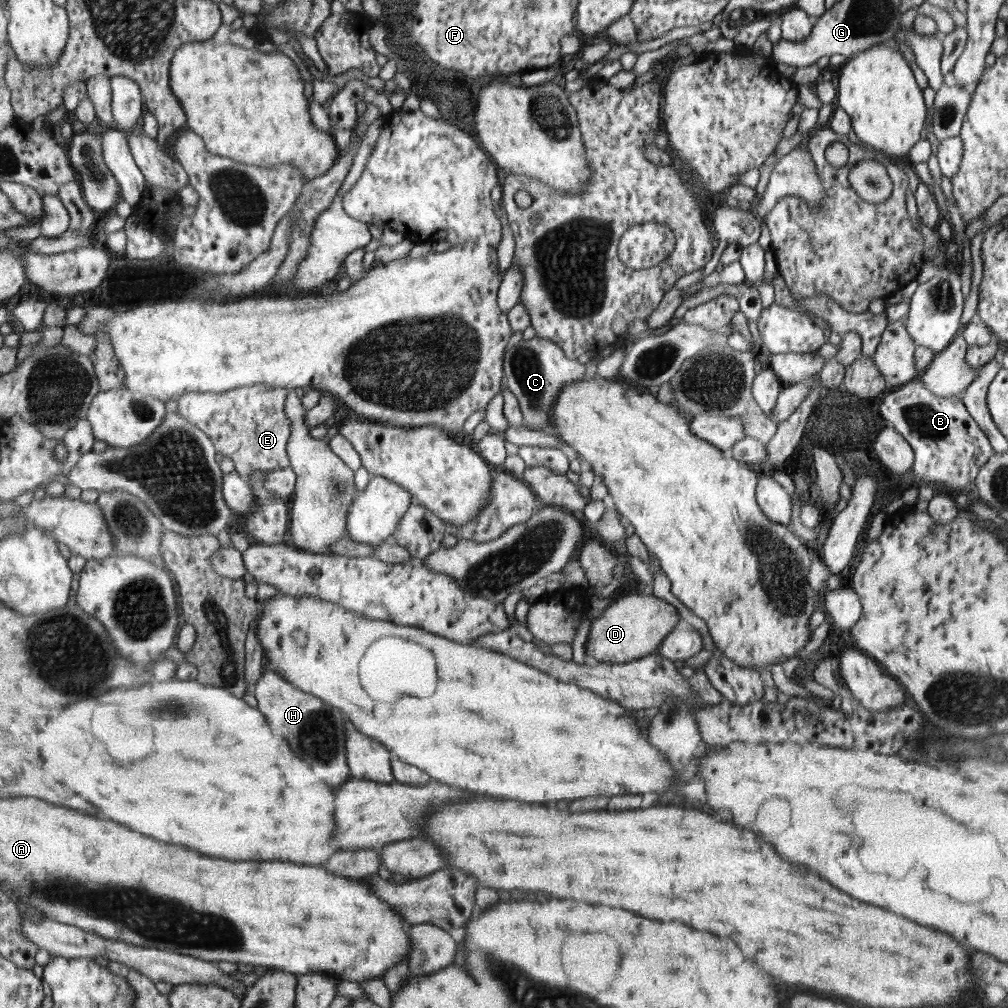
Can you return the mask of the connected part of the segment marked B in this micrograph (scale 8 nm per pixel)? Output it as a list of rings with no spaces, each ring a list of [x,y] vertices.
[[[910,381],[888,394],[880,404],[879,412],[912,447],[914,478],[934,482],[940,488],[970,488],[982,465],[994,454],[989,438],[972,418],[961,396],[939,398],[922,381]]]

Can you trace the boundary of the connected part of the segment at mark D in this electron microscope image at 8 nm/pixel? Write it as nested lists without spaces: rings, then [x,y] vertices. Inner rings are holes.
[[[629,594],[615,599],[600,614],[591,618],[592,627],[584,644],[591,661],[620,664],[657,653],[662,639],[676,626],[683,625],[681,611],[654,595]]]

